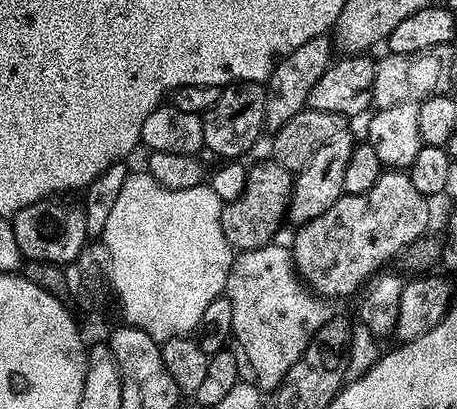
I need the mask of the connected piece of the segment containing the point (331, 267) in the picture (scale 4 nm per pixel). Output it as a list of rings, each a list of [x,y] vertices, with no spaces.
[[[384,171],[374,187],[364,194],[338,198],[330,211],[322,211],[322,215],[310,219],[295,230],[296,238],[290,242],[290,250],[300,281],[320,298],[332,299],[348,297],[352,292],[355,294],[369,278],[379,274],[387,266],[384,264],[391,257],[396,257],[399,253],[401,256],[408,246],[427,234],[424,232],[428,229],[428,205],[429,198],[422,196],[414,188],[414,183],[410,183],[408,174],[404,171]]]

